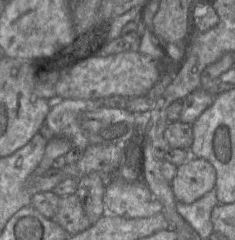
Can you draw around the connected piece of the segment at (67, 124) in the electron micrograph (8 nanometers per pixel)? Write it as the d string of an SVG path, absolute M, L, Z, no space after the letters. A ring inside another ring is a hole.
M58 99L52 103L45 123L53 137L66 138L72 146L84 152L90 145L78 122L78 116L103 106L104 99Z

